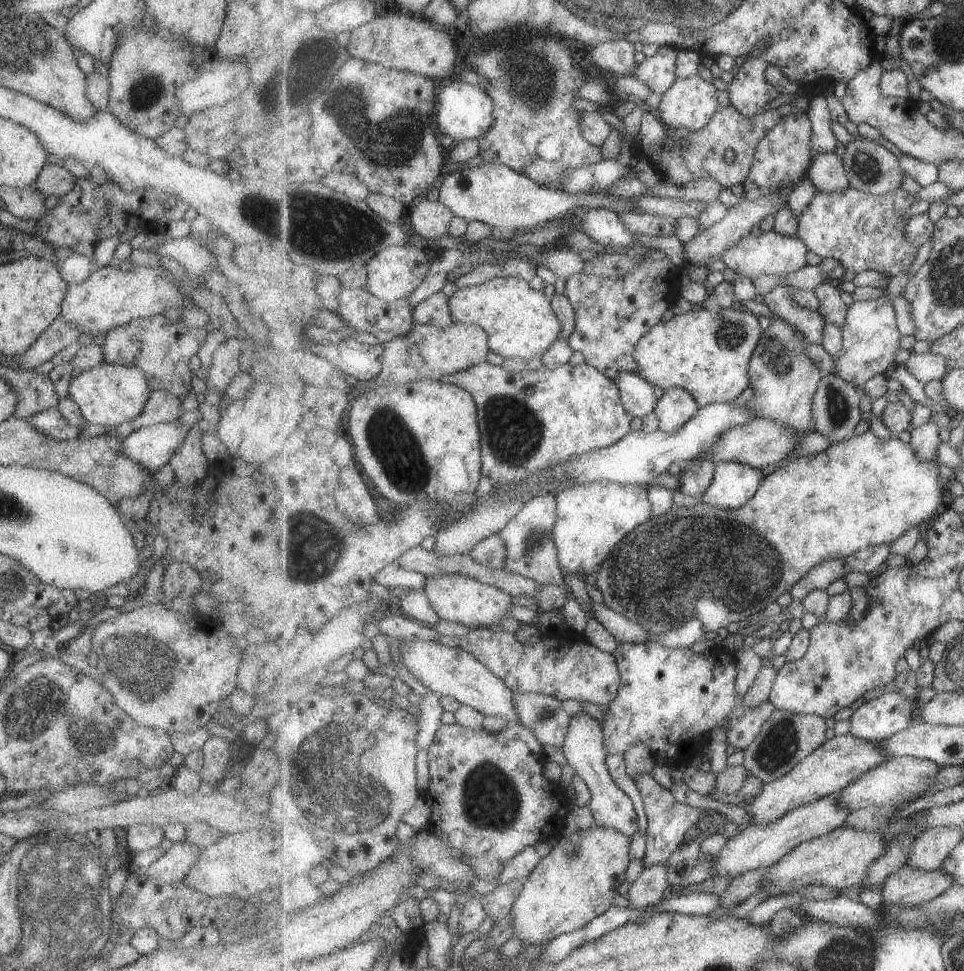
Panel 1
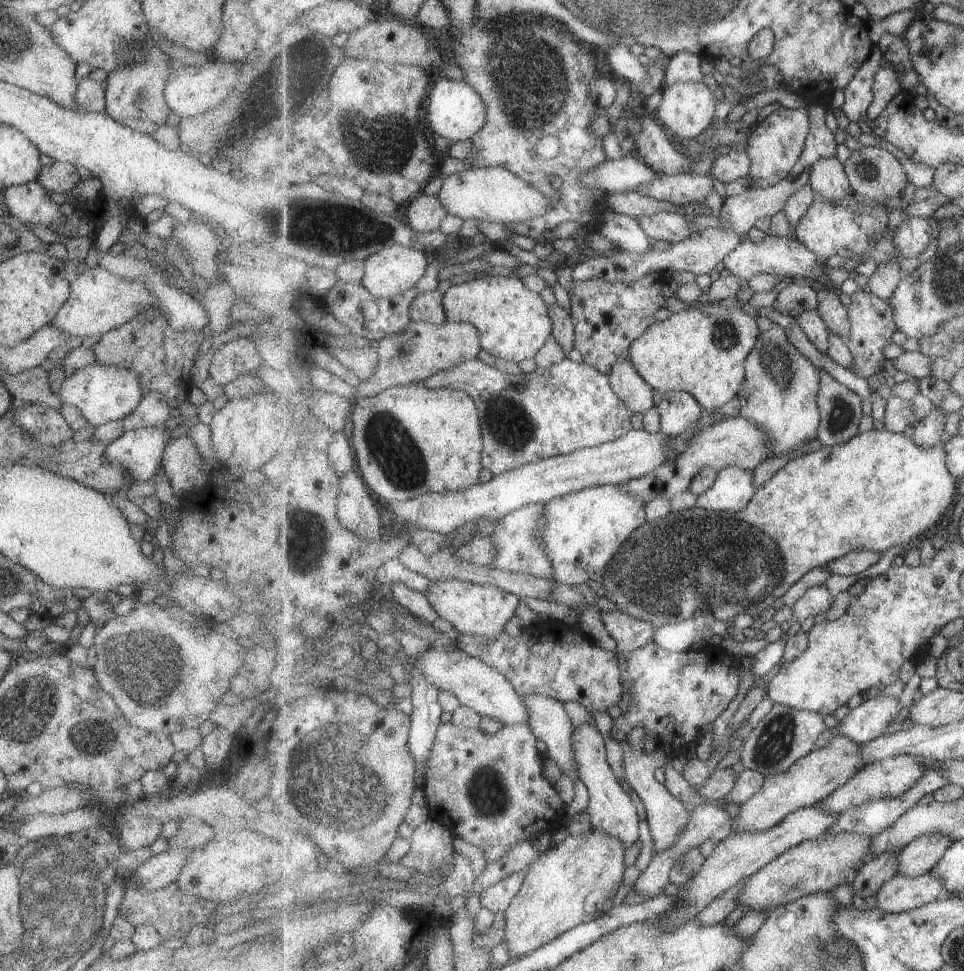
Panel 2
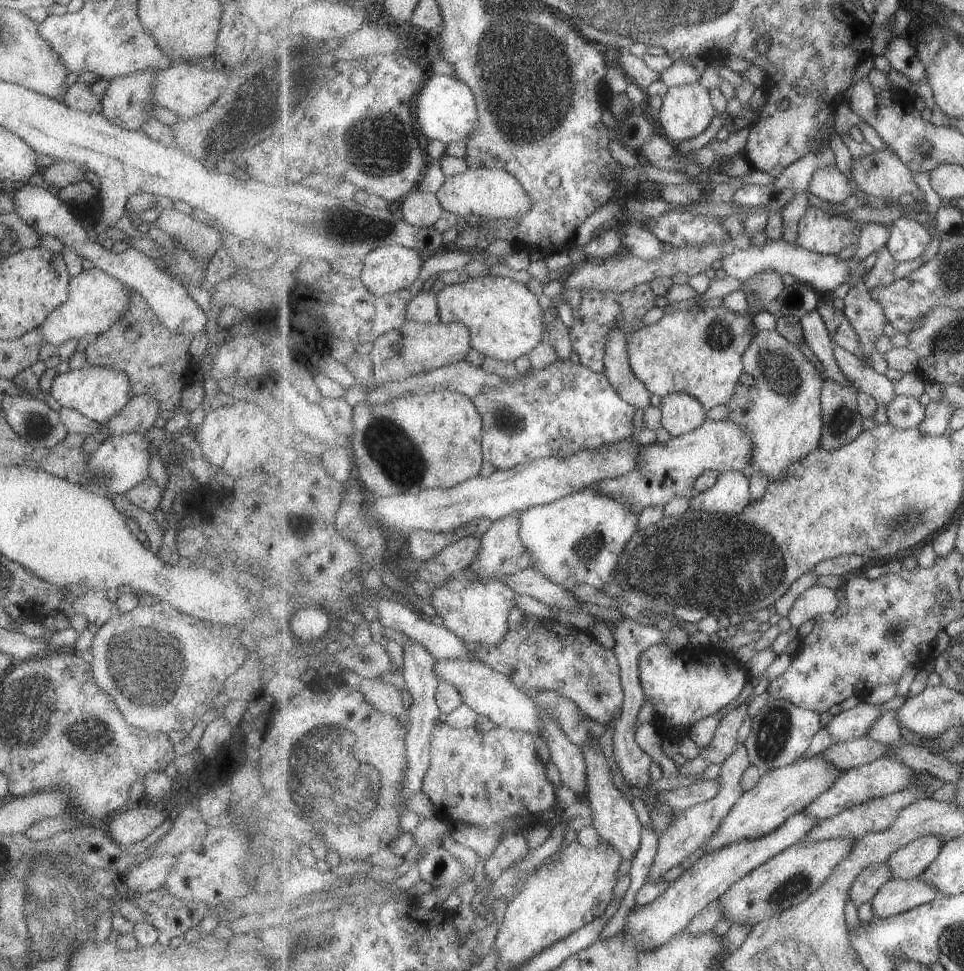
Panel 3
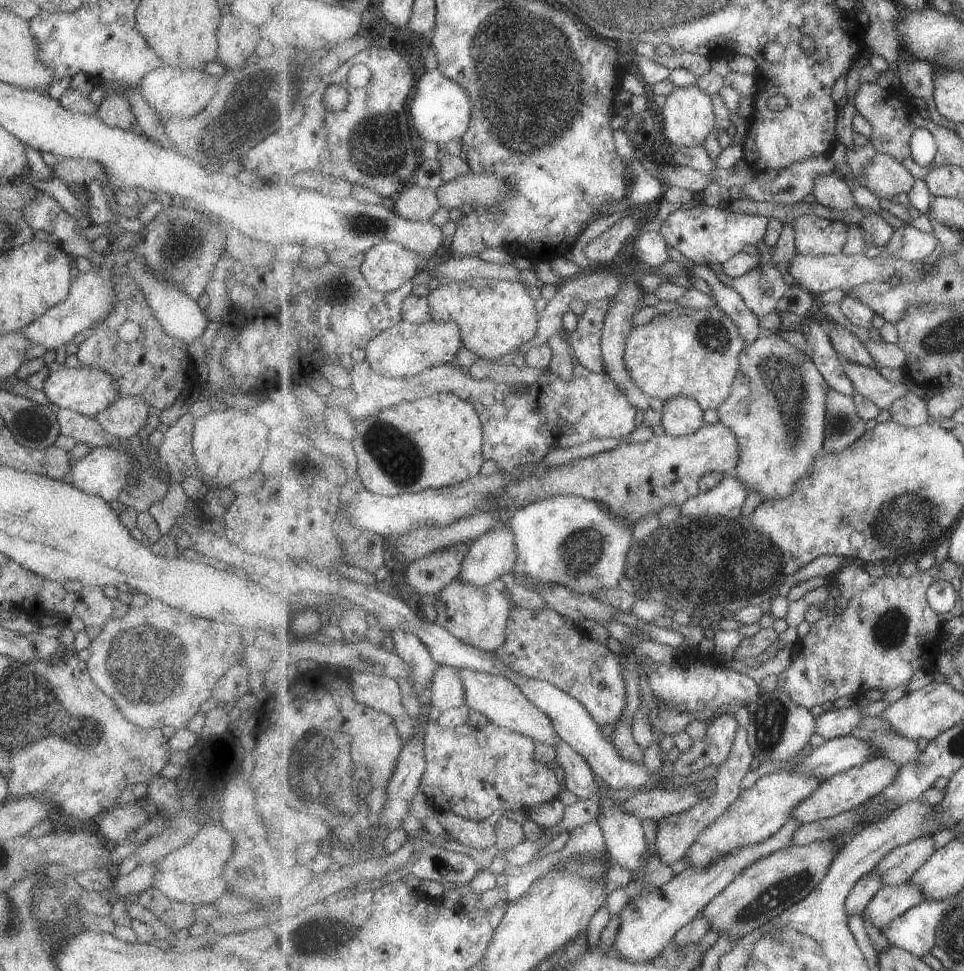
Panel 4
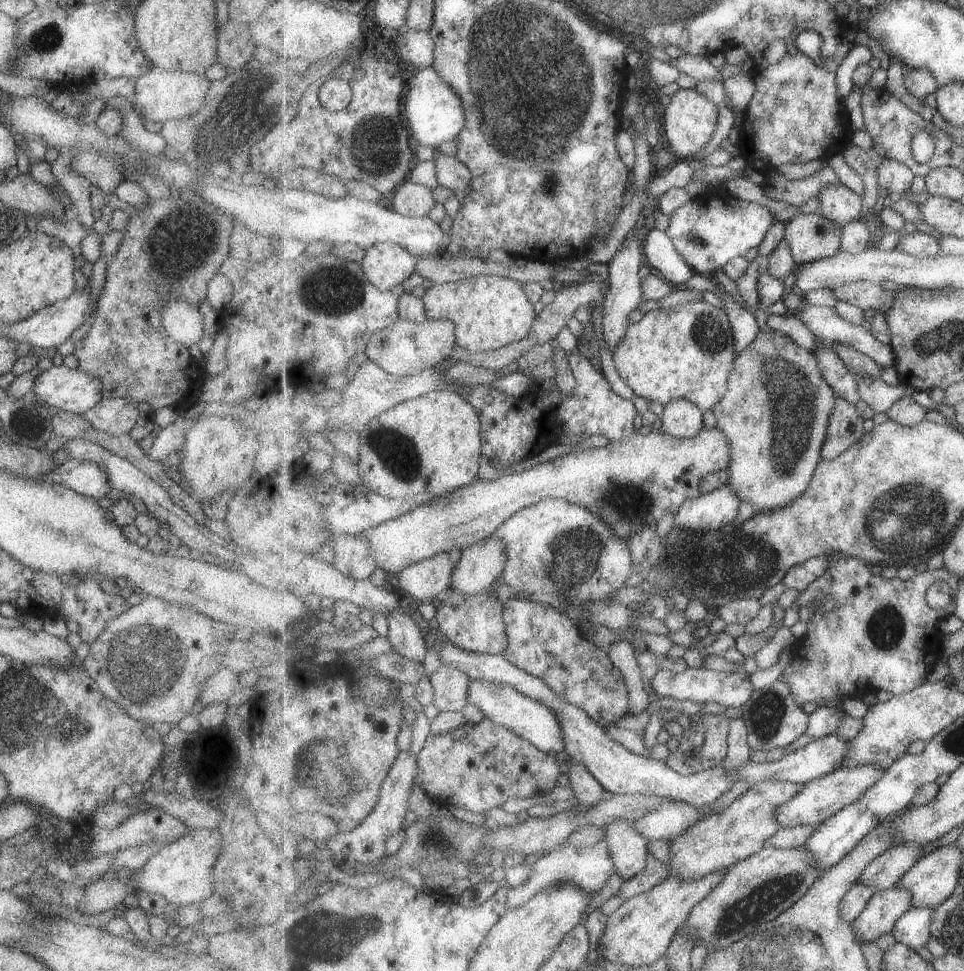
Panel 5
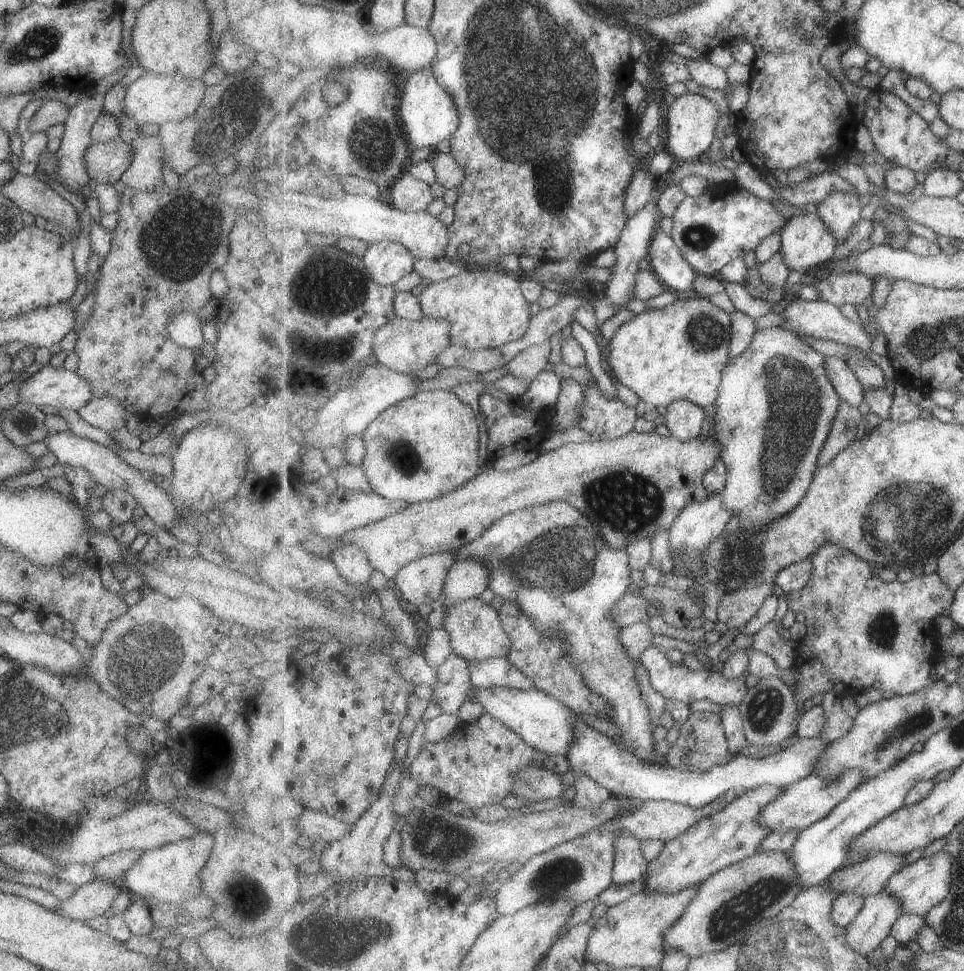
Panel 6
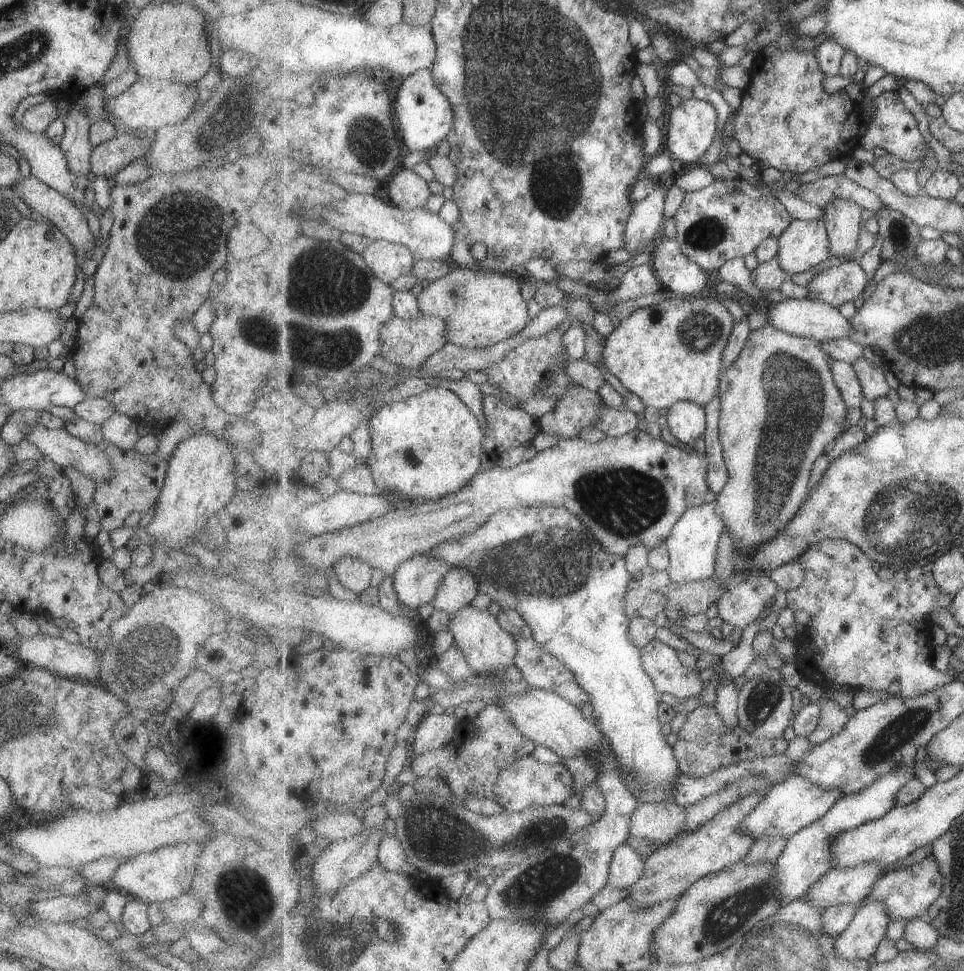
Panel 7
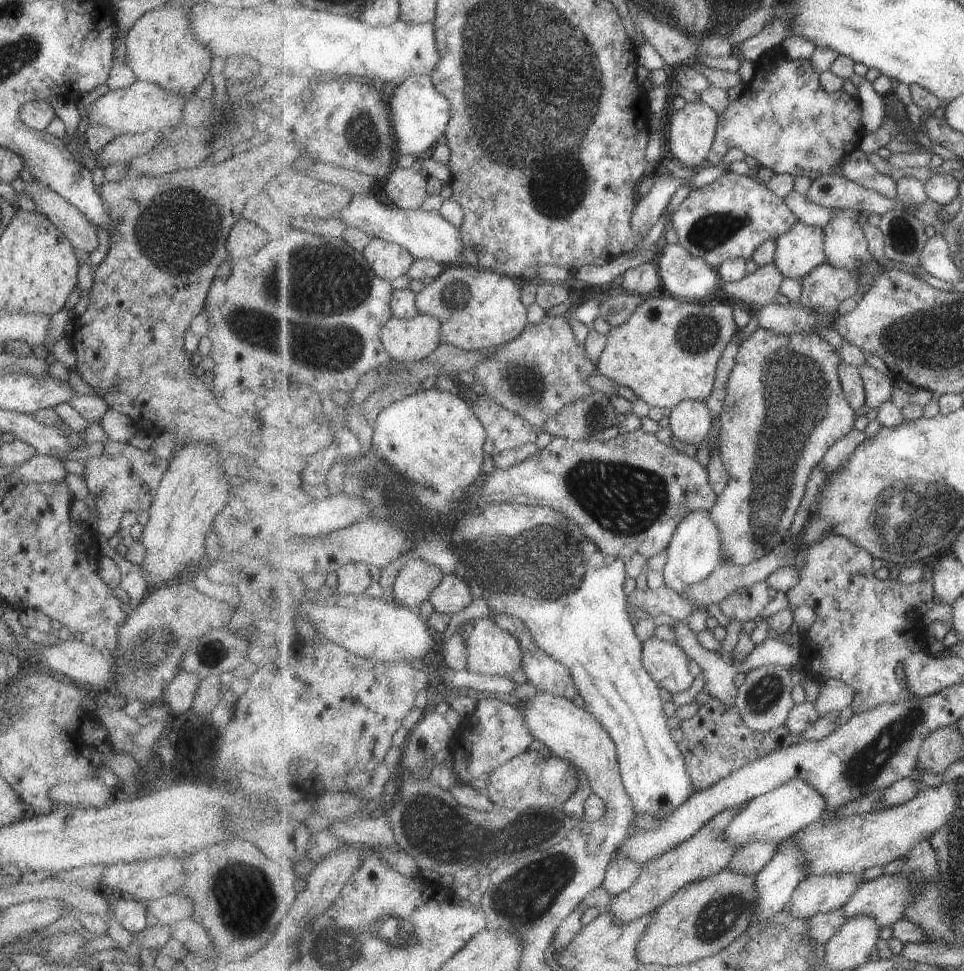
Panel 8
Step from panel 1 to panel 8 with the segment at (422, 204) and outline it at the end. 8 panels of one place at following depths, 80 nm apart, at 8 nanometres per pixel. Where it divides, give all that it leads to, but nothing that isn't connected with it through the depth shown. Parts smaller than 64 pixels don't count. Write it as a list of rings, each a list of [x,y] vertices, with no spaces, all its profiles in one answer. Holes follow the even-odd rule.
[[[396,167],[385,190],[393,205],[402,209],[419,209],[430,195],[426,176],[411,168]]]

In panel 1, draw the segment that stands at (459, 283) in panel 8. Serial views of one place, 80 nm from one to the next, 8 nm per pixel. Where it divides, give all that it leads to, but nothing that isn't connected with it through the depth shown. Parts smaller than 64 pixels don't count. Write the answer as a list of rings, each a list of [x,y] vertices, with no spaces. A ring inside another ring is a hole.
[[[499,277],[458,288],[451,298],[439,291],[415,307],[414,320],[442,329],[449,328],[454,322],[480,326],[487,331],[491,351],[505,359],[519,357],[527,361],[543,356],[564,329],[552,300],[545,296],[545,292],[533,290],[529,282],[517,277]]]

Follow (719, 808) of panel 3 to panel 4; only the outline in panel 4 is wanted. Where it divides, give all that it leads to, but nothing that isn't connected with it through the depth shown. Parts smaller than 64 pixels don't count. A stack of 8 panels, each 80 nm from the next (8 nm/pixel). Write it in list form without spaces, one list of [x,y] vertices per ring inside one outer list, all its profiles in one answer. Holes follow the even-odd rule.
[[[741,728],[736,734],[727,760],[718,768],[714,794],[707,799],[703,799],[698,805],[695,805],[688,811],[678,813],[678,815],[669,815],[665,820],[660,822],[655,848],[661,861],[671,866],[677,860],[681,860],[695,844],[697,837],[717,821],[724,812],[727,812],[727,809],[743,792],[743,779],[749,774],[749,770],[751,770],[753,757],[754,754],[748,741],[748,729]]]

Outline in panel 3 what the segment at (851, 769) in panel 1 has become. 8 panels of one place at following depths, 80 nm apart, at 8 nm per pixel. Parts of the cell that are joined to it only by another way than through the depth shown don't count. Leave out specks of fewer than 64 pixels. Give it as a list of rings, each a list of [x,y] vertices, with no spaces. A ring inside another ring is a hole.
[[[823,752],[801,759],[801,762],[795,761],[786,767],[766,772],[761,775],[754,788],[742,794],[740,801],[725,817],[722,827],[703,846],[705,854],[722,849],[734,842],[761,838],[777,830],[790,816],[805,811],[820,794],[827,792],[842,772],[824,757]]]

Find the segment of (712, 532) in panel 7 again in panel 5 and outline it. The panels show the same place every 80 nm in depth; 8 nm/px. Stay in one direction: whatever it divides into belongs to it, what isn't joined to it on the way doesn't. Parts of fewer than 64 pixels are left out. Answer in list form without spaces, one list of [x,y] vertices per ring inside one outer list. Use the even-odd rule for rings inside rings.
[[[727,483],[713,492],[686,500],[675,515],[675,527],[691,533],[719,530],[723,525],[734,522],[741,501],[733,487]]]

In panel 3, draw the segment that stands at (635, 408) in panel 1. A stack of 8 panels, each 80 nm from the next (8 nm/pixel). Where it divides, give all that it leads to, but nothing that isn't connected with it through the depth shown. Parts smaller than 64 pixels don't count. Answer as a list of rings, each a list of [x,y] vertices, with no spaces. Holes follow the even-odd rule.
[[[613,329],[607,336],[606,375],[615,390],[628,403],[645,409],[653,400],[647,385],[637,378],[630,363],[628,351],[628,334],[621,329]]]

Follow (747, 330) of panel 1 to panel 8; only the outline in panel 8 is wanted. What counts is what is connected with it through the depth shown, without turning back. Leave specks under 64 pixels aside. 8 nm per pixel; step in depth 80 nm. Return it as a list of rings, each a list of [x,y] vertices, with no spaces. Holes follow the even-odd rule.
[[[653,294],[627,322],[612,327],[597,370],[632,389],[649,407],[672,410],[683,401],[703,402],[714,392],[719,361],[739,329],[731,301],[715,299],[707,304],[693,304],[673,294],[662,298]]]

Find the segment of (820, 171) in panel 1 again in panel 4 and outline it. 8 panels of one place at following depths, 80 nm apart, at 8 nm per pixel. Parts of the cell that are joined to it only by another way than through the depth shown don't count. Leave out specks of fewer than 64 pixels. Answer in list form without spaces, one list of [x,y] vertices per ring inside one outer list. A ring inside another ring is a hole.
[[[837,173],[819,175],[814,182],[817,207],[827,207],[833,210],[849,210],[858,208],[853,198],[853,190],[849,183]]]

